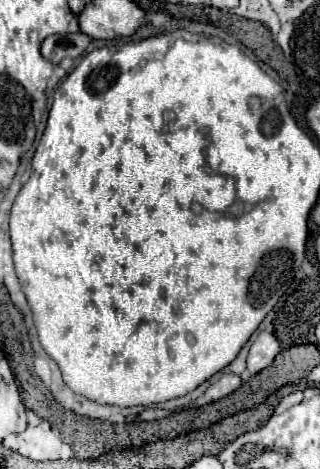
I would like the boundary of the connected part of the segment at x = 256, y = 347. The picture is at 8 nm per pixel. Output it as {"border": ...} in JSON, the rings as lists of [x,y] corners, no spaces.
{"border":[[[258,332],[248,354],[248,372],[258,374],[266,366],[270,366],[278,354],[280,354],[280,344],[276,336],[270,332]]]}

